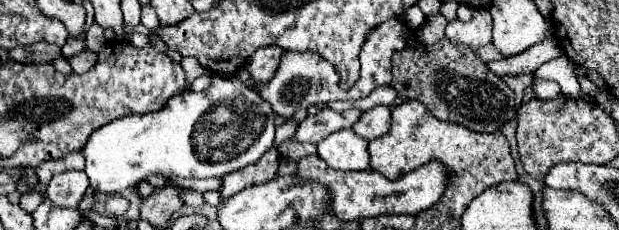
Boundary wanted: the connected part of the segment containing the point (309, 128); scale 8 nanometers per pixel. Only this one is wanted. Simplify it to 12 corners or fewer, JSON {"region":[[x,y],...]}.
{"region":[[324,107],[300,123],[294,139],[320,143],[350,129],[360,109],[338,113]]}

